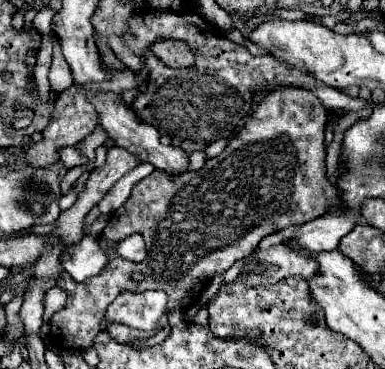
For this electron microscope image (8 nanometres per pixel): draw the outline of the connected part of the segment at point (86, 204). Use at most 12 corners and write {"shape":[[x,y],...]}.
{"shape":[[111,147],[103,167],[91,171],[75,211],[87,215],[103,195],[141,161]]}

